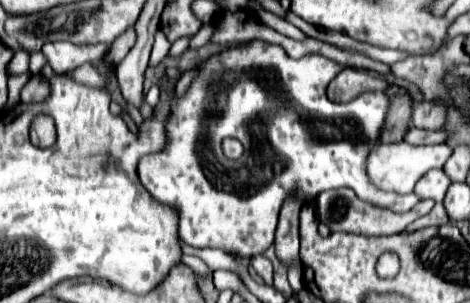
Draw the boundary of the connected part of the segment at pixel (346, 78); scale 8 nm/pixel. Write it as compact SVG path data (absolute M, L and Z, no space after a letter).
M348 68L344 72L340 72L330 84L328 84L328 98L334 102L350 102L356 96L360 96L362 92L370 92L370 90L384 90L388 86L388 82L380 76L374 76L366 70L356 70L356 68Z

